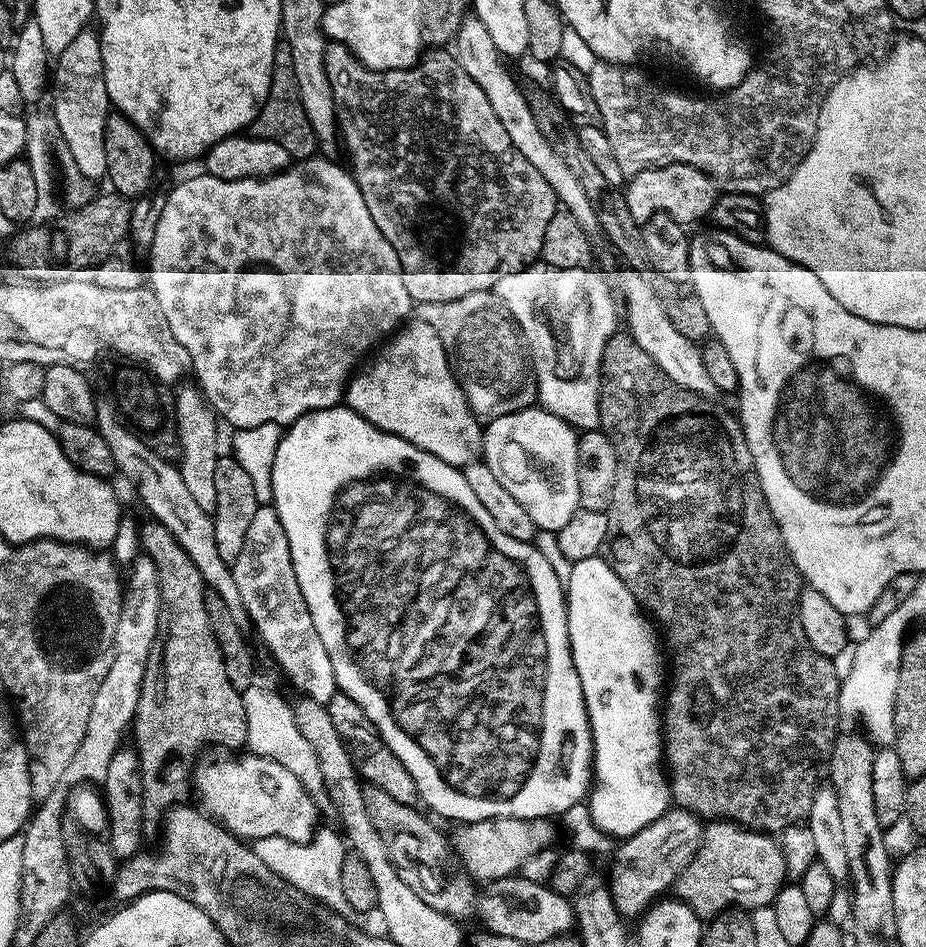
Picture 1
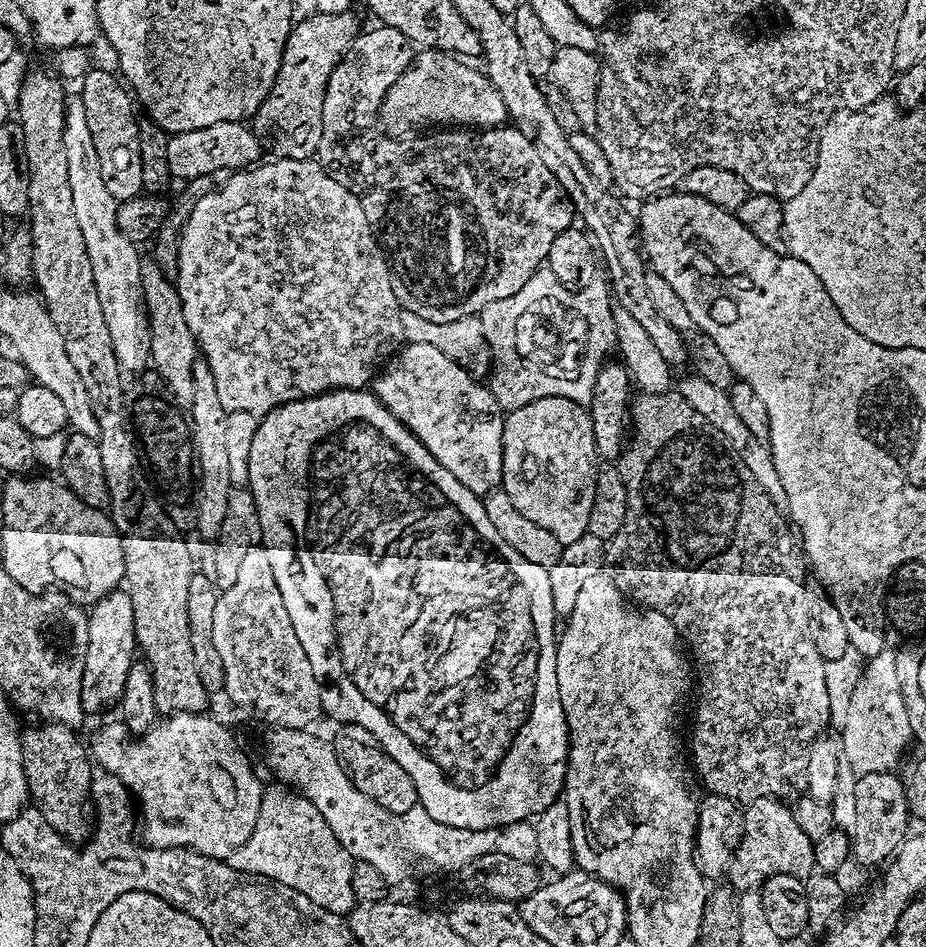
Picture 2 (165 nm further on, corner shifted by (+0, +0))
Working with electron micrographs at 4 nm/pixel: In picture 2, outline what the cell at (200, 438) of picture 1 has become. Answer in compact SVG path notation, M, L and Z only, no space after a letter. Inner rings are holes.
M145 259L140 266L140 277L144 287L144 306L148 309L150 346L152 347L151 367L171 391L169 399L182 410L189 409L193 402L192 363L198 358L196 340L190 334L190 327L183 318L183 310L175 283L164 277L161 265L155 259Z

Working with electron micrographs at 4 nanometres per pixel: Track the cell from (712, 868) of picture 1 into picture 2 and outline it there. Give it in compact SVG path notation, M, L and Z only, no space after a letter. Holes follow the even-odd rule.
M773 796L747 801L740 841L728 864L726 880L737 893L759 889L775 875L792 875L799 880L812 873L814 862L813 839L806 836L795 822L793 809Z

